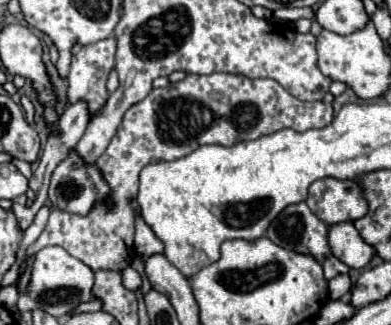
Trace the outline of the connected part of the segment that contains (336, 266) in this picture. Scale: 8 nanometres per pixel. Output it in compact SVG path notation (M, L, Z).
M329 256L329 258L323 262L323 270L325 270L325 278L331 280L331 278L335 278L335 276L339 276L339 274L347 274L347 272L349 272L349 266L343 264L339 258Z

